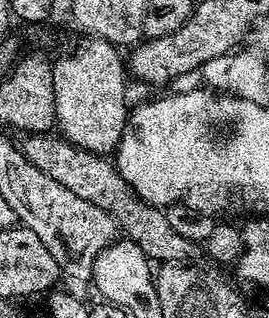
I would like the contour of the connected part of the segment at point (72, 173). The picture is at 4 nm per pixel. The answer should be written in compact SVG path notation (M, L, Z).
M52 133L27 134L21 140L20 151L27 161L39 167L45 174L51 175L58 183L63 183L64 187L75 192L80 199L85 199L112 215L123 234L134 241L150 260L165 264L183 264L200 259L198 257L202 255L201 246L173 231L165 212L159 206L140 200L135 189L119 175L111 160L101 154L76 148L65 138Z

